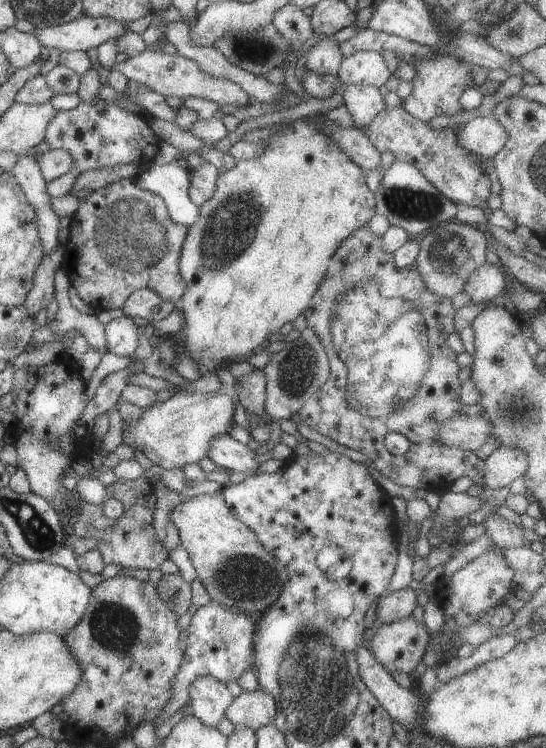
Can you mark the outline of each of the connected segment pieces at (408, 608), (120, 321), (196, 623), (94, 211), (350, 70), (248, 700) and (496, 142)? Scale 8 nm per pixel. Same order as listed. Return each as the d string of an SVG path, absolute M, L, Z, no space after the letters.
M411 586L381 596L377 603L376 620L387 625L413 614L417 607L416 592Z
M120 317L105 324L108 352L130 356L138 348L138 326L132 317Z
M210 602L197 608L187 630L189 632L186 640L187 649L184 650L181 665L174 675L172 694L161 713L155 718L156 723L162 724L188 702L188 687L197 676L210 675L217 681L227 684L228 681L236 681L248 667L255 666L253 653L255 623L249 619L249 614Z
M122 179L92 191L84 197L72 216L65 256L60 268L68 275L71 285L95 312L123 308L126 299L140 289L153 290L160 298L179 305L186 283L179 271L181 248L189 227L175 223L160 195L141 189L133 179Z
M356 51L343 58L337 75L345 85L368 85L379 89L392 73L379 52Z
M262 688L256 690L241 689L241 693L232 699L225 716L236 727L251 728L254 732L264 725L271 725L276 718L276 701L273 695Z
M473 114L460 126L457 136L461 147L492 160L506 144L509 134L493 115L477 117Z

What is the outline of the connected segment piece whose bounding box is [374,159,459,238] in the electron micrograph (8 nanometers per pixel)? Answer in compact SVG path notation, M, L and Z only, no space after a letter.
M395 159L384 171L380 186L374 191L375 212L385 216L390 226L403 228L411 238L419 238L441 222L454 218L458 204L440 192L412 163Z

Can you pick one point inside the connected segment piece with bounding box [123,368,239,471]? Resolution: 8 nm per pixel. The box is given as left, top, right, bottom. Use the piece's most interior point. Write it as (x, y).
(174, 433)

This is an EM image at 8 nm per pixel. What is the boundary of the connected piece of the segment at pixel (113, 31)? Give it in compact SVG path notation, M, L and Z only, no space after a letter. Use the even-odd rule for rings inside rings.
M79 16L67 23L36 28L32 34L41 42L44 50L58 49L62 51L88 51L110 39L118 39L126 32L122 21L110 17Z

